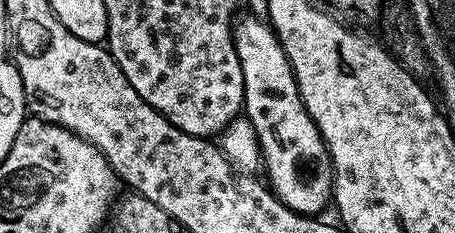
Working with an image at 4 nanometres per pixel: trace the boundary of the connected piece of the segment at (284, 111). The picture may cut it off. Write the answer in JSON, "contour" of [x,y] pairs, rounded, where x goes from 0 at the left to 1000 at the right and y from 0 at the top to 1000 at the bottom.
{"contour":[[[538,69],[536,82],[521,90],[510,116],[510,167],[514,172],[514,206],[523,223],[523,275],[532,275],[532,326],[536,330],[536,468],[534,485],[549,515],[549,532],[558,549],[563,571],[563,597],[571,622],[571,670],[576,682],[576,730],[578,742],[589,742],[589,764],[585,760],[587,794],[593,803],[600,833],[613,850],[620,876],[629,876],[646,910],[657,918],[675,918],[679,927],[701,923],[703,897],[712,880],[727,871],[732,863],[730,845],[730,674],[721,661],[721,639],[712,614],[712,588],[699,567],[699,549],[690,532],[690,515],[673,481],[668,459],[668,433],[659,408],[659,382],[651,356],[651,335],[642,322],[642,279],[637,258],[629,240],[629,223],[618,206],[615,176],[607,150],[607,133],[598,124],[596,107],[587,90],[576,82],[558,77],[552,69]]]}

